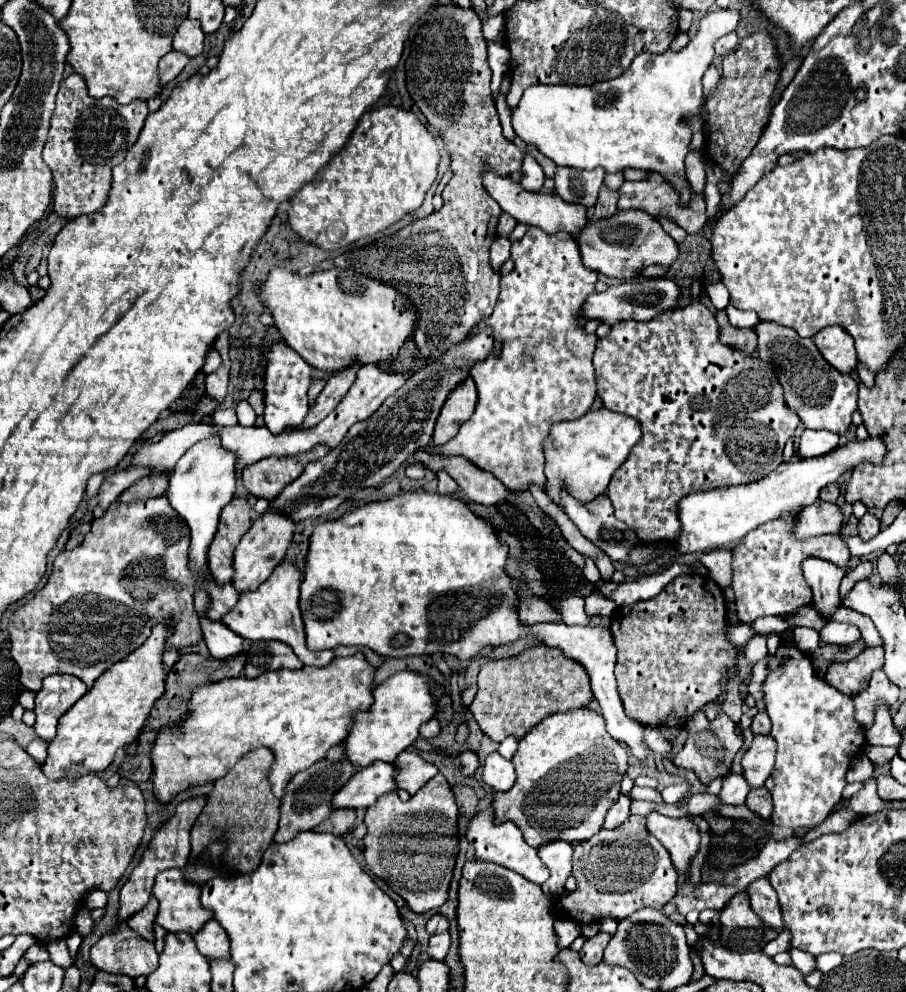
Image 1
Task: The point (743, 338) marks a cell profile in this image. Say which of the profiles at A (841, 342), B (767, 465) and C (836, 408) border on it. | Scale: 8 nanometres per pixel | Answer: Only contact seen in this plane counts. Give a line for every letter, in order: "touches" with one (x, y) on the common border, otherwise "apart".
A: apart
B: touches (731, 345)
C: touches (757, 338)

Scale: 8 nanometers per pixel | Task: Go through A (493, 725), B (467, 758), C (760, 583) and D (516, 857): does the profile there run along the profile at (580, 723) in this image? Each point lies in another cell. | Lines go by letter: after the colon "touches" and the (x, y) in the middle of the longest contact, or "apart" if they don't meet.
A: touches (549, 715)
B: apart
C: apart
D: touches (515, 825)

